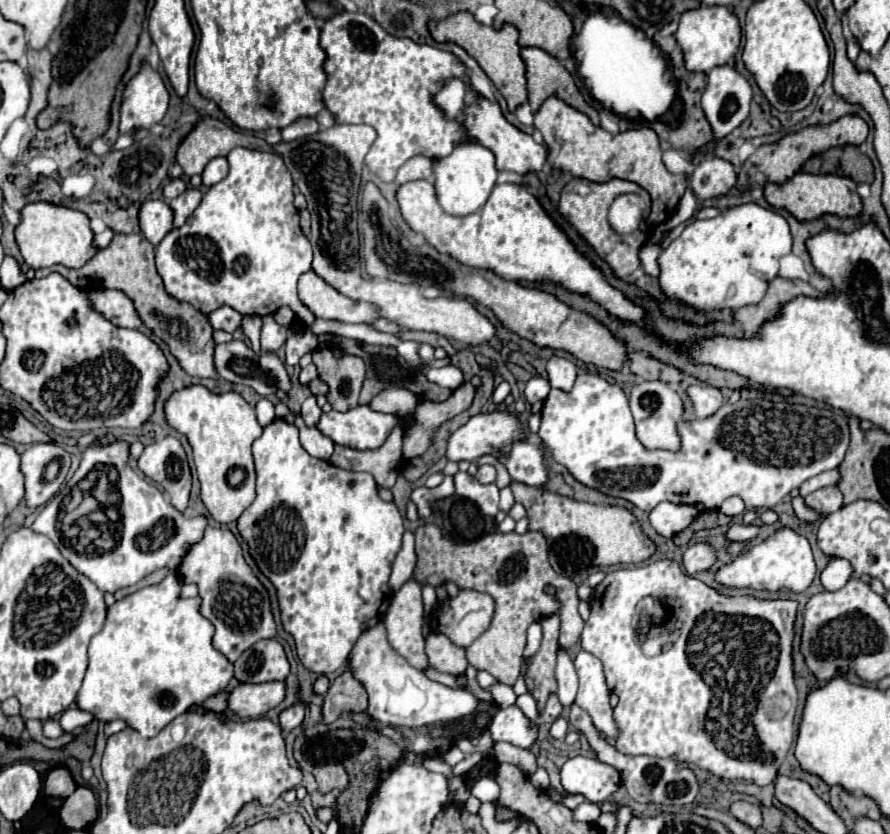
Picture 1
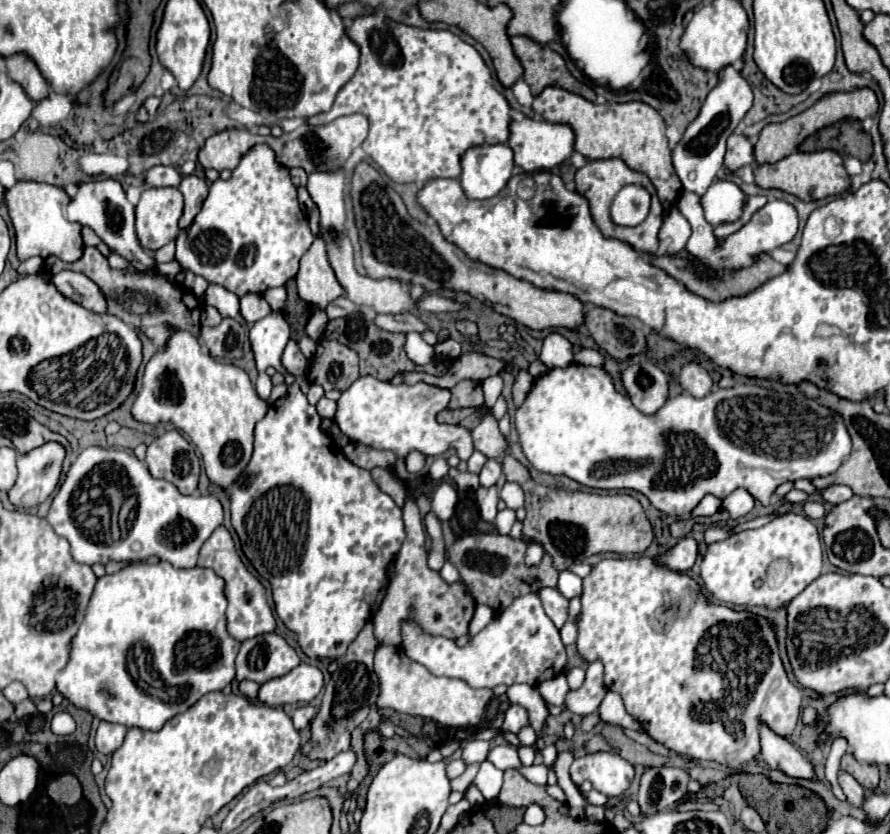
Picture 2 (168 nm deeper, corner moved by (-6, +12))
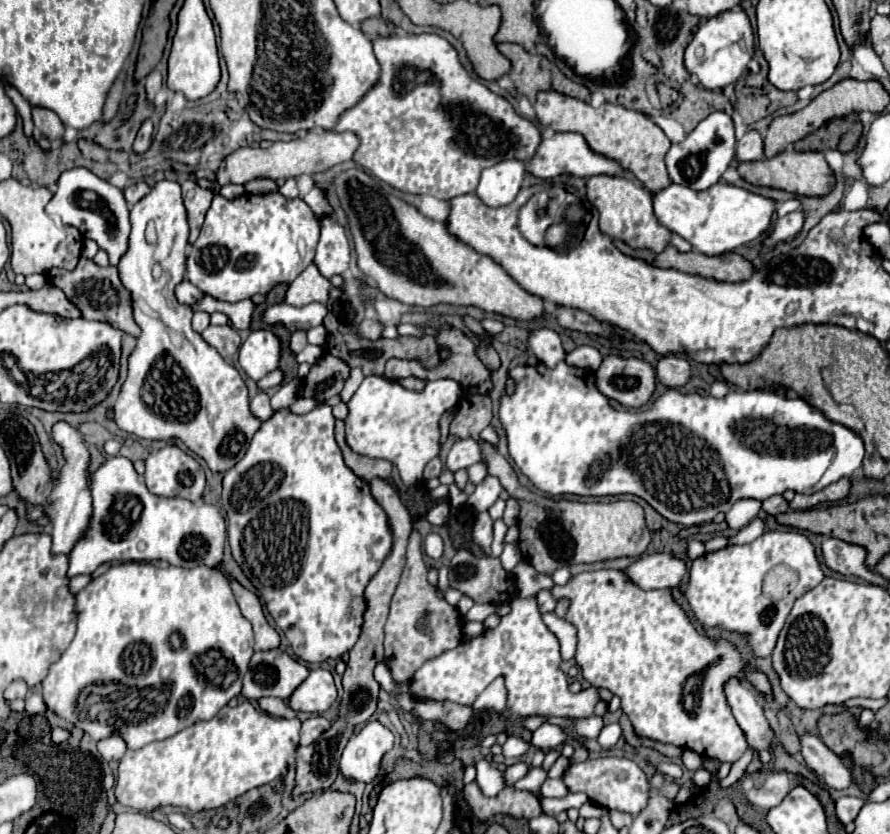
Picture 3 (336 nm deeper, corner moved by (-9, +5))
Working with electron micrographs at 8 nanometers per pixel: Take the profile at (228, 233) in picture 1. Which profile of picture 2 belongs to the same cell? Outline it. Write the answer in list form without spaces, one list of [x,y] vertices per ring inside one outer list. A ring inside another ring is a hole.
[[[256,144],[240,158],[230,180],[218,178],[212,182],[210,194],[194,222],[176,236],[176,260],[182,268],[206,278],[210,284],[220,284],[238,296],[262,294],[268,288],[284,286],[296,276],[298,262],[310,248],[312,240],[314,236],[308,226],[308,216],[298,204],[296,186],[290,180],[290,168],[276,160],[276,154],[270,146]]]

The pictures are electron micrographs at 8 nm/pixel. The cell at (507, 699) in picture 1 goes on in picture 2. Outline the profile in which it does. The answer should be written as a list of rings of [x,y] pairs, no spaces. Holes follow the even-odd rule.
[[[512,684],[506,694],[508,694],[512,704],[520,704],[528,710],[530,724],[532,724],[536,733],[536,745],[539,750],[542,750],[545,746],[542,724],[544,724],[544,718],[548,716],[548,710],[546,710],[546,706],[540,698],[540,692],[534,686],[528,686],[528,684]]]

